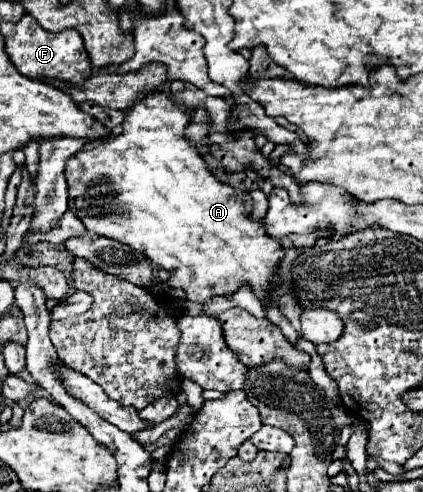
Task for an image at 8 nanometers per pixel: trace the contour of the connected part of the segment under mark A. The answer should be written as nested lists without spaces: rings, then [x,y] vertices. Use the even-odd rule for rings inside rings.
[[[152,93],[152,97],[138,101],[126,111],[122,135],[110,137],[102,147],[76,153],[68,159],[66,181],[70,211],[80,217],[86,229],[126,243],[158,267],[164,267],[171,273],[168,285],[184,289],[190,301],[206,303],[218,295],[230,297],[242,285],[250,285],[260,301],[270,299],[274,295],[272,283],[276,281],[284,247],[266,233],[262,221],[250,219],[248,197],[232,185],[224,185],[210,173],[198,149],[184,137],[184,127],[190,121],[192,115],[164,93]]]

